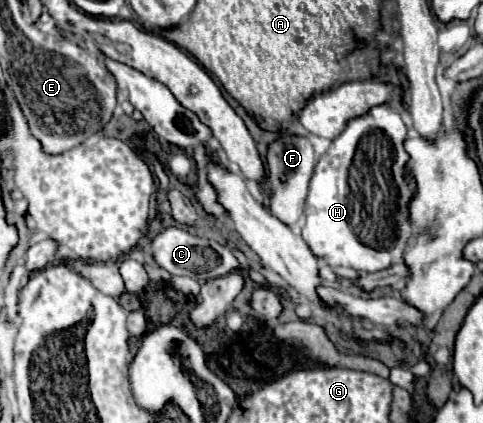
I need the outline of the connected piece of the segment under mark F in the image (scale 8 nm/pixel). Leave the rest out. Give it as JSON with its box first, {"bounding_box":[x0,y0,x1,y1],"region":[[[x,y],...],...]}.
{"bounding_box":[266,135,316,225],"region":[[[280,135],[268,145],[266,151],[266,183],[270,187],[270,213],[286,225],[298,223],[302,215],[302,205],[308,193],[308,181],[316,163],[316,153],[306,135]]]}

